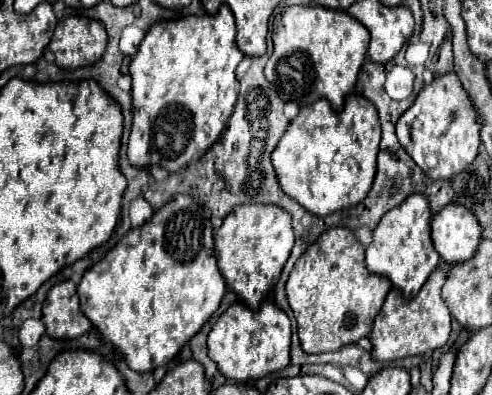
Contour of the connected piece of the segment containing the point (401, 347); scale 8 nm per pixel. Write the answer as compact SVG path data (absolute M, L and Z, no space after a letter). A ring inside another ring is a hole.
M437 268L415 298L405 300L395 288L387 294L387 300L381 312L377 314L369 334L369 342L373 346L371 350L373 360L385 362L385 360L397 360L405 356L417 356L417 354L433 352L435 348L441 348L447 344L451 334L451 314L447 304L441 298L443 284L445 284L445 272Z

